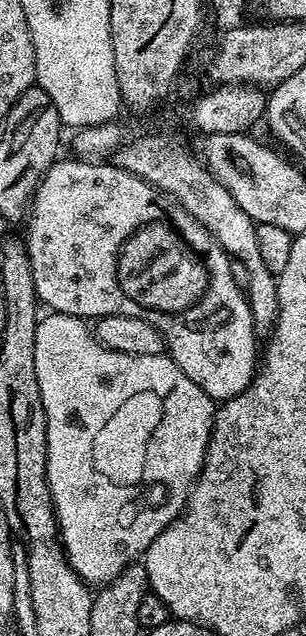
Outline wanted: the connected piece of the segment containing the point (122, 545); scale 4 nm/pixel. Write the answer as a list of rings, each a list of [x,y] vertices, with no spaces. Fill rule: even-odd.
[[[50,311],[42,315],[35,330],[35,378],[39,378],[39,394],[43,398],[45,425],[47,426],[47,482],[53,499],[53,509],[57,519],[57,531],[61,547],[69,564],[90,586],[110,584],[129,564],[140,561],[151,542],[169,523],[180,514],[189,501],[189,491],[205,461],[205,451],[209,445],[209,435],[213,429],[215,402],[203,389],[195,386],[183,370],[167,354],[160,356],[132,356],[111,350],[97,340],[94,329],[89,328],[80,316],[68,316],[62,312]]]

